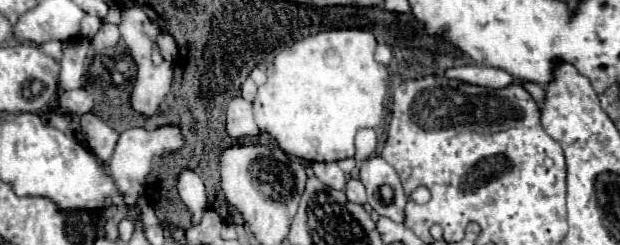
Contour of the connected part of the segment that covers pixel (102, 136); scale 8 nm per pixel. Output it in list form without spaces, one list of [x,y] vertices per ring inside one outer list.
[[[95,114],[81,116],[81,130],[85,134],[87,146],[97,154],[101,162],[107,162],[113,156],[119,134]]]

